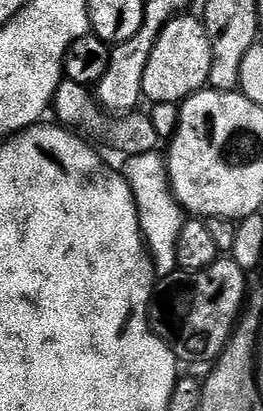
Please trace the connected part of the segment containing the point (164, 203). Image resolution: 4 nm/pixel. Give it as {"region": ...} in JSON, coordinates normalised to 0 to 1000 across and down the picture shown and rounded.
{"region":[[[593,367],[475,382],[468,397],[475,397],[468,428],[506,467],[506,489],[521,499],[536,545],[536,574],[551,579],[593,672],[612,679],[654,676],[658,667],[677,662],[665,591],[681,591],[681,562],[696,562],[711,521],[673,489],[669,474],[658,472],[631,384]]]}

